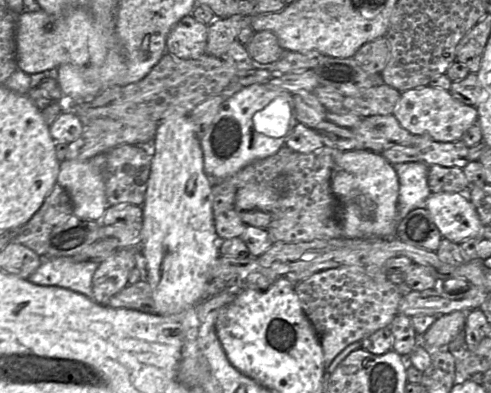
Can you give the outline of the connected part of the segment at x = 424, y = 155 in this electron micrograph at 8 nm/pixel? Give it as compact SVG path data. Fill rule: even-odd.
M416 136L416 144L412 145L419 151L421 161L427 165L441 165L444 167L464 168L469 162L469 147L463 140L453 142L438 142L428 137Z

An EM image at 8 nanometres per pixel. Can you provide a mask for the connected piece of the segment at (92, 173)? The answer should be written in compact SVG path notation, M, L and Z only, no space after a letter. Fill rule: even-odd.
M105 153L87 160L60 163L57 184L67 192L73 215L85 221L100 221L108 207L103 167Z

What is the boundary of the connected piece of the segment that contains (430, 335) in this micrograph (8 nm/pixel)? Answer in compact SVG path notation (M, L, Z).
M454 311L438 316L424 335L418 335L418 345L423 345L432 355L446 346L464 330L468 311Z

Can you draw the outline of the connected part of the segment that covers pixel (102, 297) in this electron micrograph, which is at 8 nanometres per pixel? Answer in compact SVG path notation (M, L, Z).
M123 248L99 264L92 278L92 300L105 305L108 300L128 285L128 276L137 264L137 250Z

